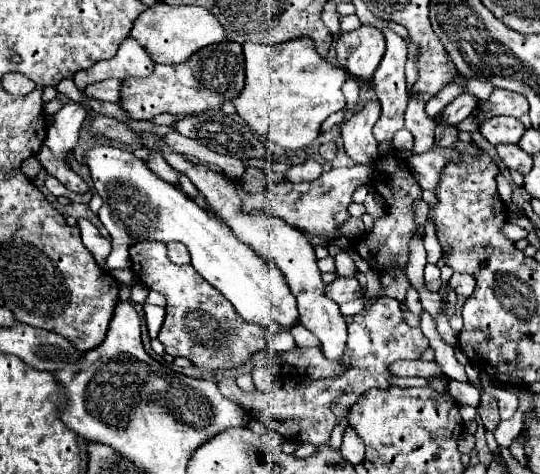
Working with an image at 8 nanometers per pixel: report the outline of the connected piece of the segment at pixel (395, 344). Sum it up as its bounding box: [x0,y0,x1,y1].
[217,297,429,445]

